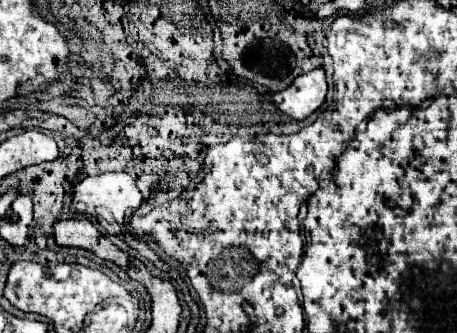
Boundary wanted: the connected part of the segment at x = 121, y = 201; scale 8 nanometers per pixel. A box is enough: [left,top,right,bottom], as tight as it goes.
[73,172,143,234]

